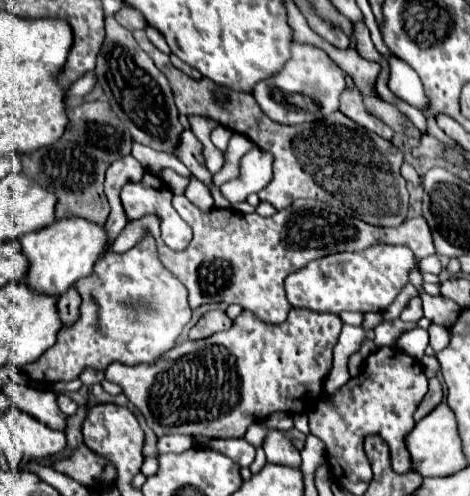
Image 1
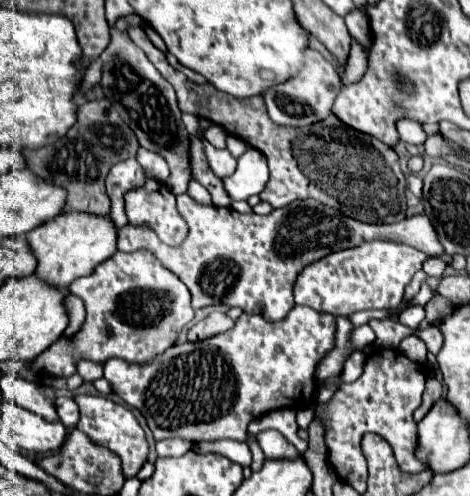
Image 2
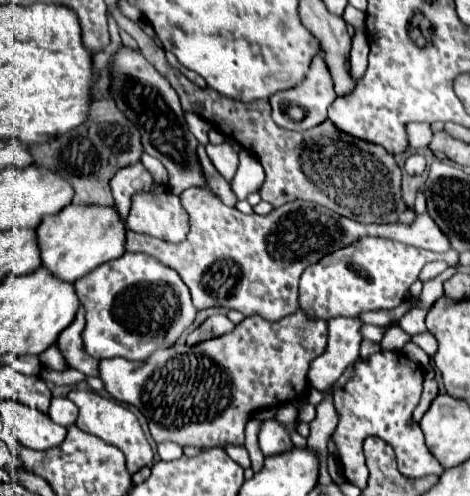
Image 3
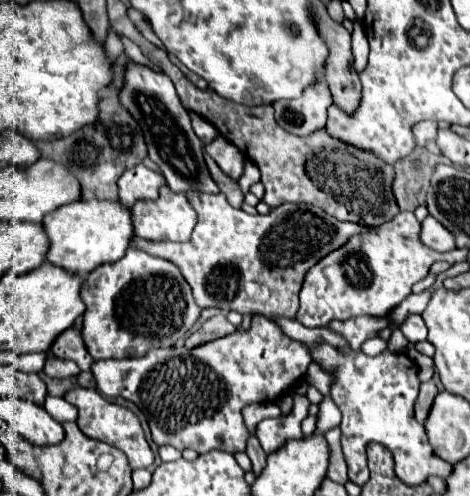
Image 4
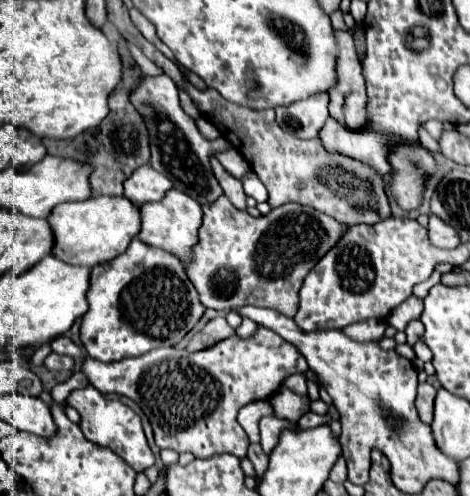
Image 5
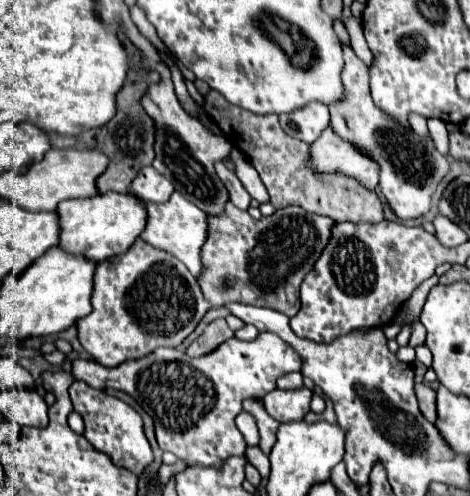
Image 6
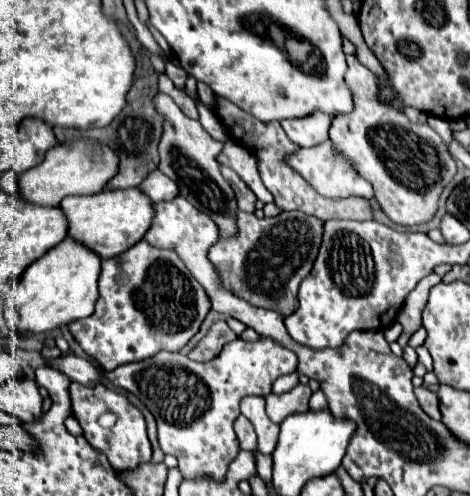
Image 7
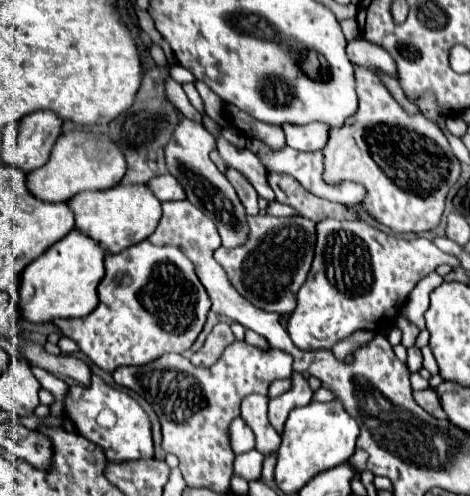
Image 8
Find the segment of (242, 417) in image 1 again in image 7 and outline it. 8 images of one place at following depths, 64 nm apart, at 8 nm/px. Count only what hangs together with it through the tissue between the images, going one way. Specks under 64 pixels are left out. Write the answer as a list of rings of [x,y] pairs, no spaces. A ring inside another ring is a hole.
[[[260,336],[256,342],[236,338],[208,362],[194,362],[180,352],[162,350],[152,358],[122,364],[110,372],[104,372],[86,358],[72,354],[50,360],[50,366],[68,374],[72,382],[76,380],[84,386],[96,386],[104,376],[112,386],[136,394],[156,418],[162,452],[178,458],[178,468],[184,478],[212,476],[214,480],[224,480],[228,464],[240,452],[240,442],[234,432],[234,420],[240,414],[240,400],[244,396],[266,396],[278,376],[296,372],[298,360],[292,350],[282,348],[268,336]]]

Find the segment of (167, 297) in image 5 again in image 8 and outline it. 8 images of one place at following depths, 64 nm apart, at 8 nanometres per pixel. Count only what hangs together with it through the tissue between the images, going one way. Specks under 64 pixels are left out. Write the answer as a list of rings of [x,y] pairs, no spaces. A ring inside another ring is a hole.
[[[144,240],[120,254],[106,256],[104,268],[106,274],[98,284],[100,302],[96,310],[86,318],[56,320],[56,326],[62,330],[62,334],[72,338],[96,366],[100,366],[106,372],[114,372],[118,366],[148,364],[166,352],[182,354],[192,346],[206,322],[210,300],[198,276],[194,274],[192,262],[178,248],[154,246],[148,240]]]

